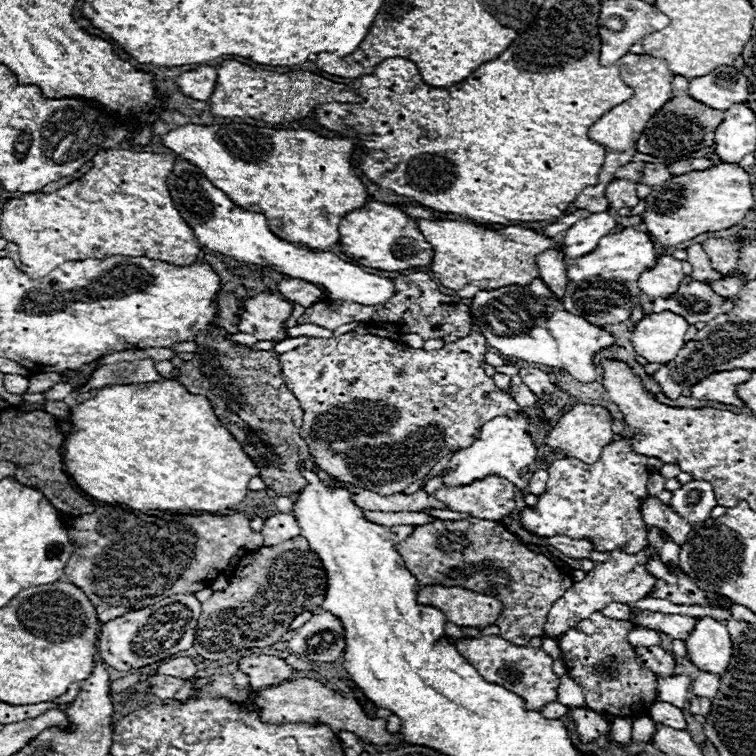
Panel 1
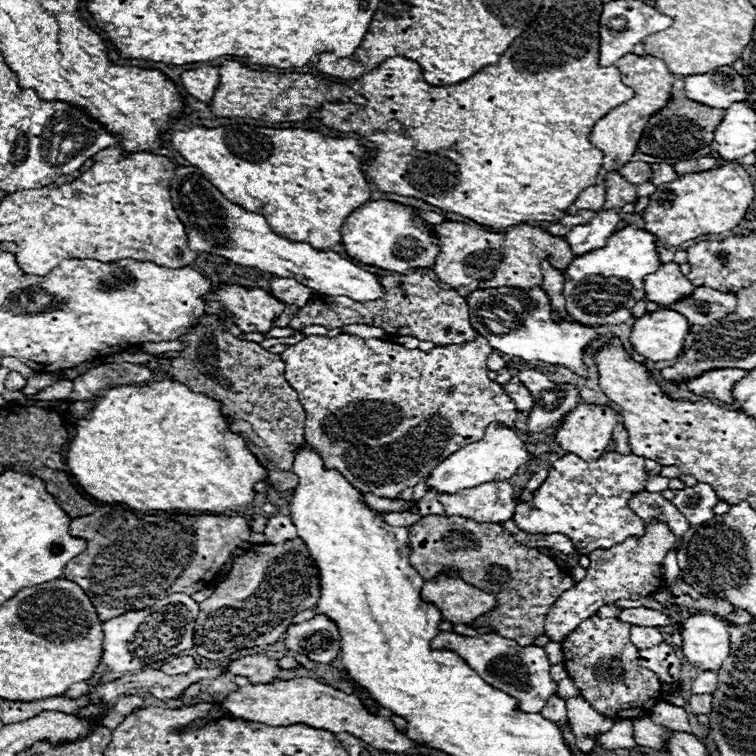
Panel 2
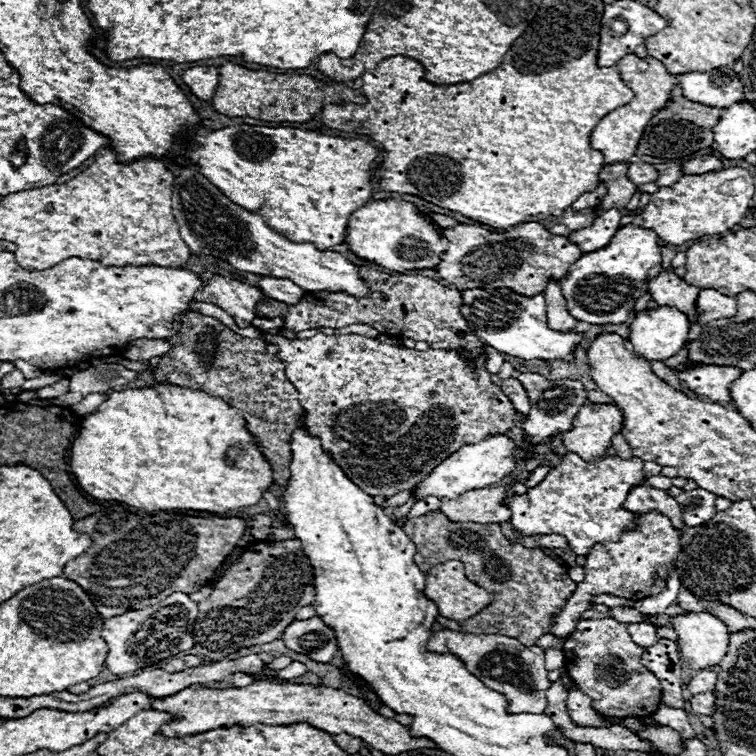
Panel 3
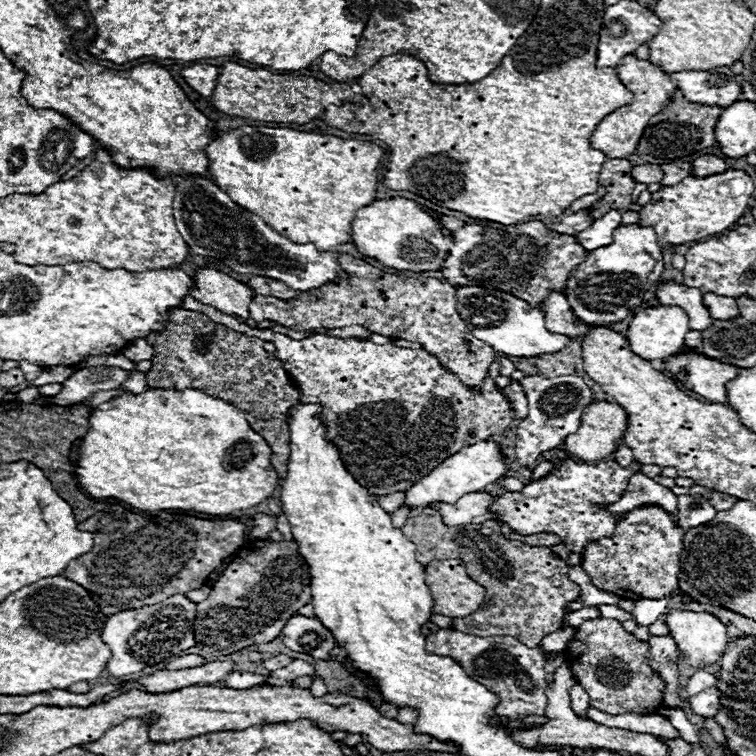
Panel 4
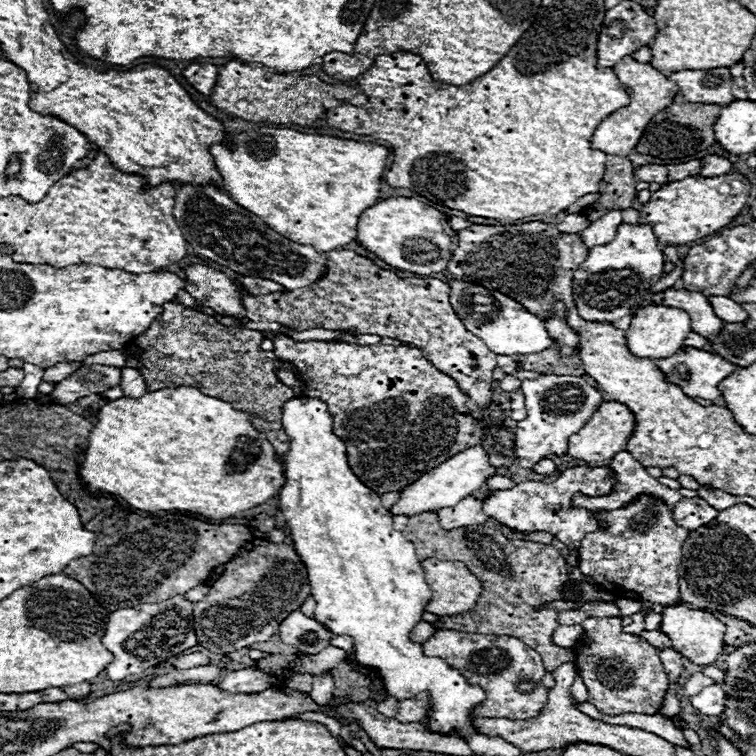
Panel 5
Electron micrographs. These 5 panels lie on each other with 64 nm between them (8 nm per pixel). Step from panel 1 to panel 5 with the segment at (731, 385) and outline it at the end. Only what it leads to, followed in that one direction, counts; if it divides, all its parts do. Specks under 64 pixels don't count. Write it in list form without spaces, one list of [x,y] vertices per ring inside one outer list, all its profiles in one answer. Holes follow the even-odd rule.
[[[686,346],[684,350],[680,350],[680,354],[674,354],[672,358],[656,360],[656,366],[658,366],[658,370],[664,372],[664,378],[670,384],[680,386],[680,390],[688,398],[704,398],[704,400],[712,400],[712,402],[722,402],[718,384],[738,368],[738,366],[732,366],[732,362],[720,358],[718,354],[708,354],[706,350],[692,348],[692,346]]]

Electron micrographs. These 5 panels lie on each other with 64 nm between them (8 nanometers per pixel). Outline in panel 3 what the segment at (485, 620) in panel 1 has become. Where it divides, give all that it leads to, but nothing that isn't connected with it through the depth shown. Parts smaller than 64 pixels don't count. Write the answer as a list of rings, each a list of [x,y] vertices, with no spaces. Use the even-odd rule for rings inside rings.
[[[456,560],[436,564],[434,570],[426,574],[426,586],[440,616],[456,622],[472,618],[490,604],[490,594],[470,582],[464,574],[464,564]]]

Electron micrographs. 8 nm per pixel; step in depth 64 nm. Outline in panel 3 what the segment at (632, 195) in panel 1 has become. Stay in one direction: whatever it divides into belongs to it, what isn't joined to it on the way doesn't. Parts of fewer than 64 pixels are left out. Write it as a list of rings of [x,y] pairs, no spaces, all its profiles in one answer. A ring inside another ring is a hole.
[[[614,162],[614,164],[606,164],[600,170],[600,182],[606,184],[606,196],[602,198],[602,202],[598,204],[598,208],[594,212],[602,214],[610,208],[624,208],[628,204],[628,200],[632,198],[632,194],[636,192],[636,184],[628,178],[628,162]]]

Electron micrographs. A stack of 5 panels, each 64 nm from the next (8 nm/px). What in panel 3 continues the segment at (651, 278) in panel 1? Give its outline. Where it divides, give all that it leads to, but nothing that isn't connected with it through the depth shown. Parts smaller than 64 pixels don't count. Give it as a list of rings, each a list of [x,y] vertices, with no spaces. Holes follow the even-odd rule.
[[[662,270],[656,278],[648,282],[648,292],[652,294],[652,300],[656,300],[660,306],[674,306],[688,314],[692,324],[698,324],[698,312],[696,312],[696,298],[698,288],[686,284],[684,280],[676,278],[670,270]]]

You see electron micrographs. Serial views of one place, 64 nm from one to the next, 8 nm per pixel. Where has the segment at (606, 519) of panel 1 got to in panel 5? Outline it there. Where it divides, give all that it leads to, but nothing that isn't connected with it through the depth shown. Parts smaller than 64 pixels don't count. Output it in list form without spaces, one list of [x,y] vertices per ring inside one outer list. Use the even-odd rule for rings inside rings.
[[[574,466],[564,472],[554,482],[520,482],[514,488],[508,490],[490,490],[490,494],[482,500],[484,502],[484,514],[490,518],[496,518],[498,522],[520,530],[520,532],[536,532],[544,530],[554,534],[560,542],[564,542],[570,550],[578,550],[582,538],[588,532],[598,530],[598,522],[592,518],[590,510],[584,508],[570,508],[570,500],[576,492],[582,492],[586,496],[602,496],[612,490],[612,480],[608,480],[608,466]]]

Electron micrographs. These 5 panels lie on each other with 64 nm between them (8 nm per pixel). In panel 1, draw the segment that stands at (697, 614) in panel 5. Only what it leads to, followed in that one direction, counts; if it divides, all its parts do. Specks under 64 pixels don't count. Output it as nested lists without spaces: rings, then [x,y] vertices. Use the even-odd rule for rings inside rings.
[[[698,618],[694,624],[694,630],[688,634],[686,642],[686,650],[688,650],[688,658],[690,662],[700,668],[702,672],[712,672],[712,674],[724,674],[728,668],[728,662],[732,658],[732,640],[730,634],[726,630],[726,626],[714,618]]]

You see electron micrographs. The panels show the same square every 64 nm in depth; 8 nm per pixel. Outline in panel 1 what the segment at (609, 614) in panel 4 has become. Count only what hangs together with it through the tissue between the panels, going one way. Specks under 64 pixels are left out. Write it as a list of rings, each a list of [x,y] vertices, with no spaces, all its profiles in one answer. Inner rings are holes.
[[[640,610],[638,614],[634,614],[634,624],[642,626],[642,628],[652,628],[652,630],[660,630],[666,632],[670,638],[680,638],[686,640],[686,636],[692,632],[696,618],[690,616],[676,616],[676,614],[660,614],[660,612],[648,612],[648,610]]]

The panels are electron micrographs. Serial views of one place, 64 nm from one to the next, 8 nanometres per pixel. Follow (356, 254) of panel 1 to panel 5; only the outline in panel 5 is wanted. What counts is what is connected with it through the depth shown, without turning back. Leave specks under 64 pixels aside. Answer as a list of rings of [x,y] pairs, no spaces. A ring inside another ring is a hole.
[[[396,196],[380,200],[362,212],[356,242],[398,270],[432,276],[434,272],[446,272],[452,250],[458,246],[458,232],[440,210],[418,202],[416,198]]]

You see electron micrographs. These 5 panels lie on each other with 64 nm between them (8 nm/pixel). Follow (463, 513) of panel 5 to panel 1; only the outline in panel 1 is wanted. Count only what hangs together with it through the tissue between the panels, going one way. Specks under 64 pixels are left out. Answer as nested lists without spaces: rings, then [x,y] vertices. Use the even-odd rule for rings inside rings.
[[[490,476],[468,486],[442,486],[436,492],[436,498],[440,498],[440,502],[444,502],[454,512],[464,512],[480,520],[500,522],[500,518],[512,514],[516,508],[514,492],[516,486],[512,482],[498,476]]]

